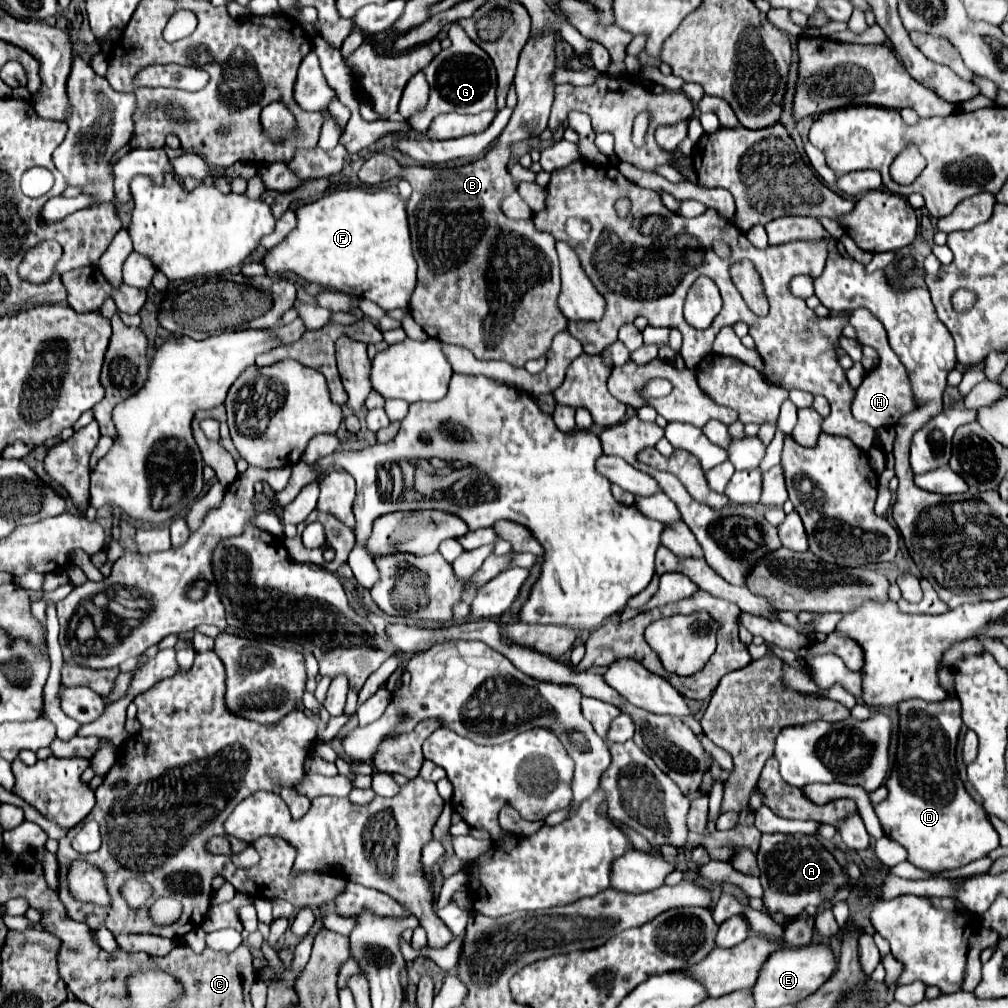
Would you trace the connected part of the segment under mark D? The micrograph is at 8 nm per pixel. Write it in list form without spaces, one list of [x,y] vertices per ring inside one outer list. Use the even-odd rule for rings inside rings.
[[[948,697],[948,699],[942,699],[942,701],[936,701],[936,703],[928,703],[928,701],[922,701],[922,699],[906,699],[902,703],[898,703],[898,743],[900,743],[900,751],[896,755],[896,761],[894,761],[894,767],[890,771],[890,777],[886,781],[886,787],[888,787],[888,797],[878,803],[874,807],[878,819],[880,819],[880,825],[884,829],[884,835],[898,841],[906,851],[908,851],[908,861],[920,869],[926,869],[926,871],[942,871],[942,869],[956,869],[956,867],[962,867],[962,865],[968,865],[970,861],[976,861],[980,857],[986,857],[988,851],[996,849],[1000,843],[998,843],[998,833],[996,829],[992,827],[990,819],[988,819],[988,813],[984,811],[984,807],[980,803],[976,803],[968,791],[964,789],[964,783],[960,779],[960,773],[958,773],[958,765],[956,765],[956,743],[958,743],[958,733],[960,733],[960,727],[962,727],[962,719],[960,719],[960,701],[956,697]]]

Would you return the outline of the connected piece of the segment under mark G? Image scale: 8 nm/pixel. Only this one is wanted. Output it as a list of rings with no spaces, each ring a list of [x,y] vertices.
[[[458,23],[450,25],[448,37],[452,41],[452,47],[440,51],[436,59],[432,59],[428,67],[424,67],[426,79],[430,83],[430,99],[424,113],[408,121],[416,131],[426,131],[434,117],[442,113],[476,115],[486,109],[496,111],[496,69],[492,59],[466,35],[466,31]]]

